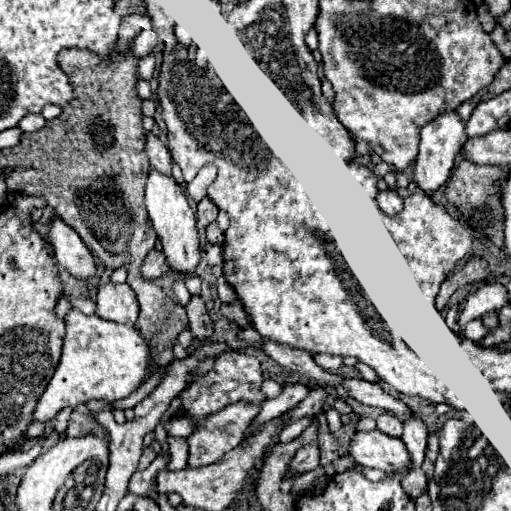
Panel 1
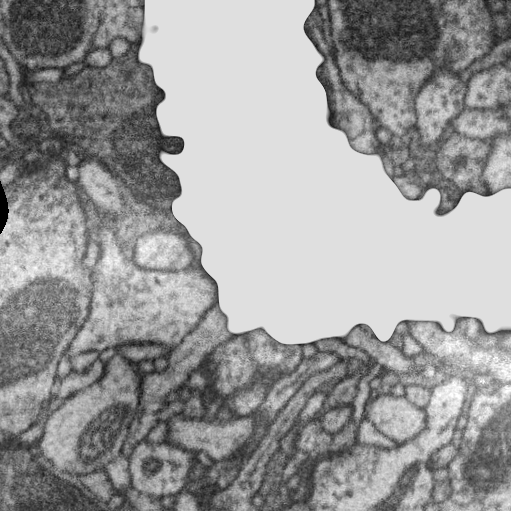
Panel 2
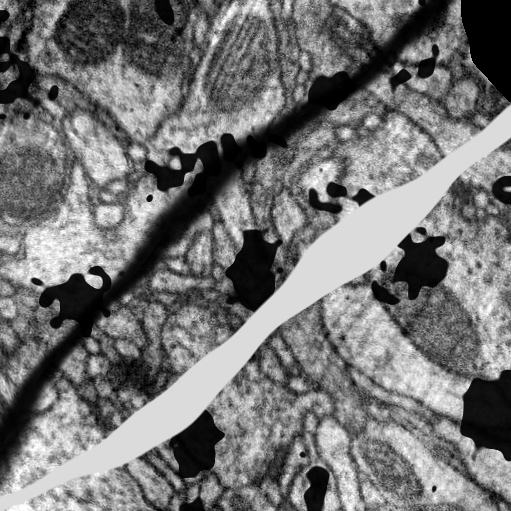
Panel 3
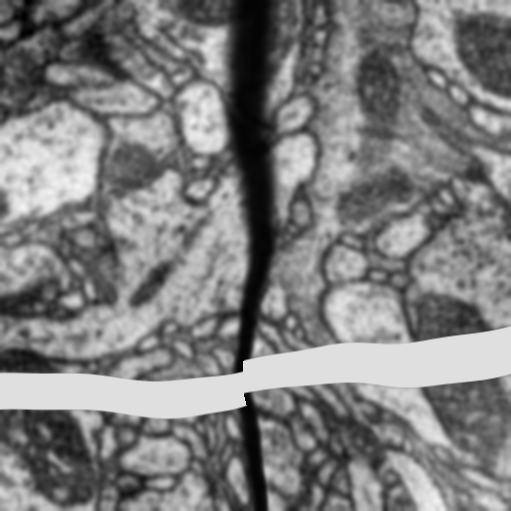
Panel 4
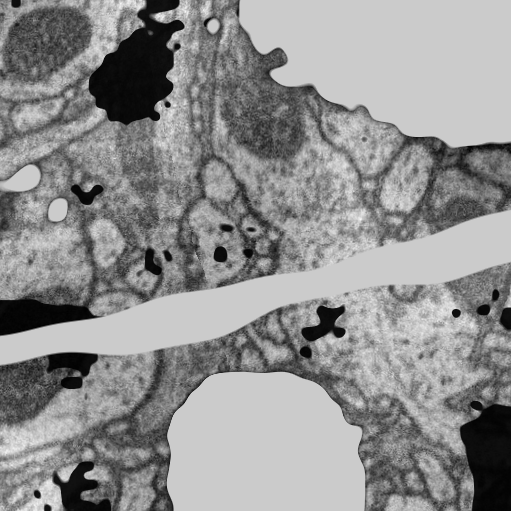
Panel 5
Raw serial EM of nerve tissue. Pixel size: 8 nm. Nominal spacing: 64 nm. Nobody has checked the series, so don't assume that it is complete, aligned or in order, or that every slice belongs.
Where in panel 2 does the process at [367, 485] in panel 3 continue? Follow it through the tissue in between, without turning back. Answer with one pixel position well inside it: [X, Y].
[97, 482]

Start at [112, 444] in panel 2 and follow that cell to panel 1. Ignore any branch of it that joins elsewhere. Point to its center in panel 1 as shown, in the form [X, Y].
[67, 483]

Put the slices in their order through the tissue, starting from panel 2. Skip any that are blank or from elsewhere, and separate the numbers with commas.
2, 1, 4, 5, 3

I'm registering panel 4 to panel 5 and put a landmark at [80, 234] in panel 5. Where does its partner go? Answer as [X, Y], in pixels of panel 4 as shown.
[424, 237]

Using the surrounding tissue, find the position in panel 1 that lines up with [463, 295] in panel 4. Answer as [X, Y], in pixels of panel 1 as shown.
[14, 316]

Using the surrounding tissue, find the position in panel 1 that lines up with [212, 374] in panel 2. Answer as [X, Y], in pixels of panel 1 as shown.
[177, 423]

